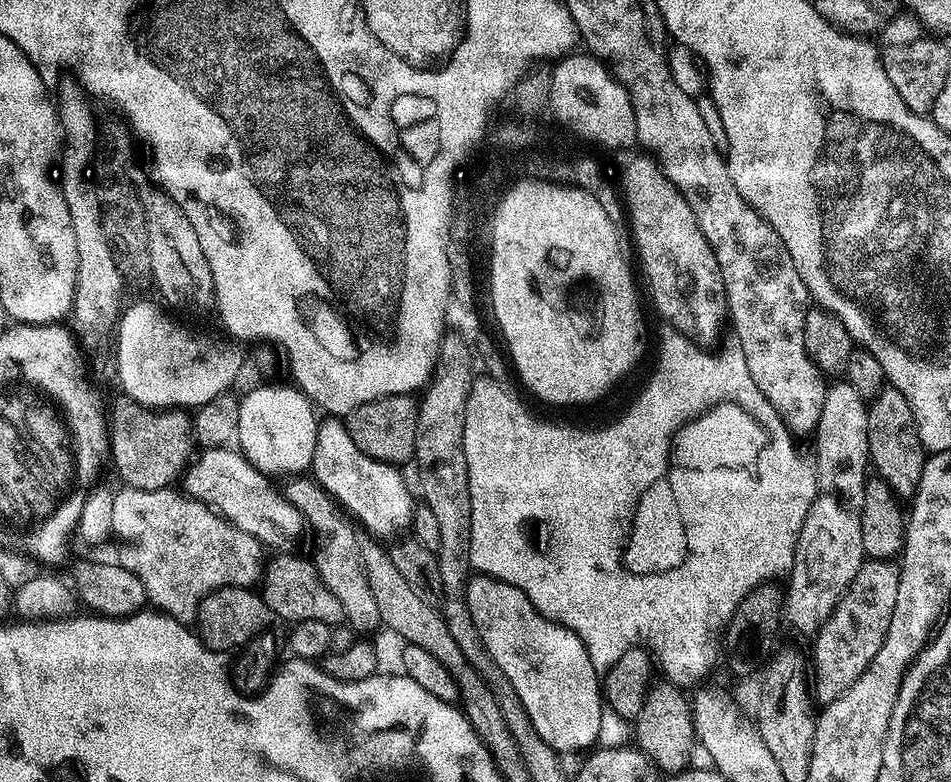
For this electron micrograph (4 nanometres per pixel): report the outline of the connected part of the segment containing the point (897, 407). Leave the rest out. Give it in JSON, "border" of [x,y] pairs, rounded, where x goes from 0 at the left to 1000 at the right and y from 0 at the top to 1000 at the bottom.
{"border":[[[931,494],[913,517],[913,587],[920,607],[928,614],[943,636],[958,637],[970,611],[974,574],[965,560],[961,524],[943,496]]]}

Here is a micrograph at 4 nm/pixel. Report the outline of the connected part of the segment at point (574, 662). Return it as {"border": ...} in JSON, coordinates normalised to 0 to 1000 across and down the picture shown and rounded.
{"border":[[[501,734],[493,740],[492,774],[498,801],[503,801],[503,811],[515,841],[519,841],[524,857],[528,857],[528,862],[534,868],[536,885],[547,894],[552,910],[550,914],[566,944],[570,944],[570,949],[574,949],[574,954],[578,954],[587,964],[617,963],[629,948],[630,931],[637,919],[637,900],[633,894],[632,861],[625,847],[620,847],[620,836],[608,811],[574,790],[564,779],[562,770],[557,770],[553,760],[549,760],[549,754],[514,737]]]}

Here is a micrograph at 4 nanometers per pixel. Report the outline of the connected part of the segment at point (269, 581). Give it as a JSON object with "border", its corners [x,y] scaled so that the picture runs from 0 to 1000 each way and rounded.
{"border":[[[290,708],[286,717],[279,720],[275,726],[275,740],[271,747],[271,756],[277,762],[280,775],[286,781],[287,789],[303,793],[304,799],[329,793],[343,795],[350,801],[363,797],[362,781],[355,771],[355,765],[343,754],[339,739],[334,734],[327,715],[307,708]]]}

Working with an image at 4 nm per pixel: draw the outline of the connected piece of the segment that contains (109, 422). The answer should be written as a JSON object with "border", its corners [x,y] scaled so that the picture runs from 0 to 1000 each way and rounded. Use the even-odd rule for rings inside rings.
{"border":[[[126,504],[123,508],[118,517],[118,533],[115,531],[111,537],[111,563],[118,566],[118,593],[123,606],[137,624],[177,624],[180,614],[197,600],[203,582],[203,543],[199,533],[185,524],[163,529],[142,517],[135,506]]]}

